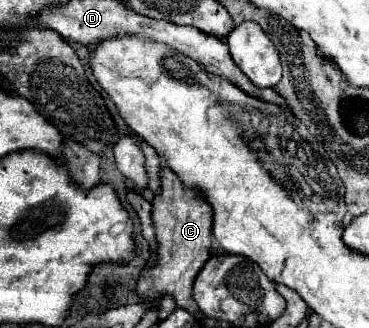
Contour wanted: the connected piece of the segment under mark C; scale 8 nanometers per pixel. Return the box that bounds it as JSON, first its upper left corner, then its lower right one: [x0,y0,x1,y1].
[137,164,213,308]

